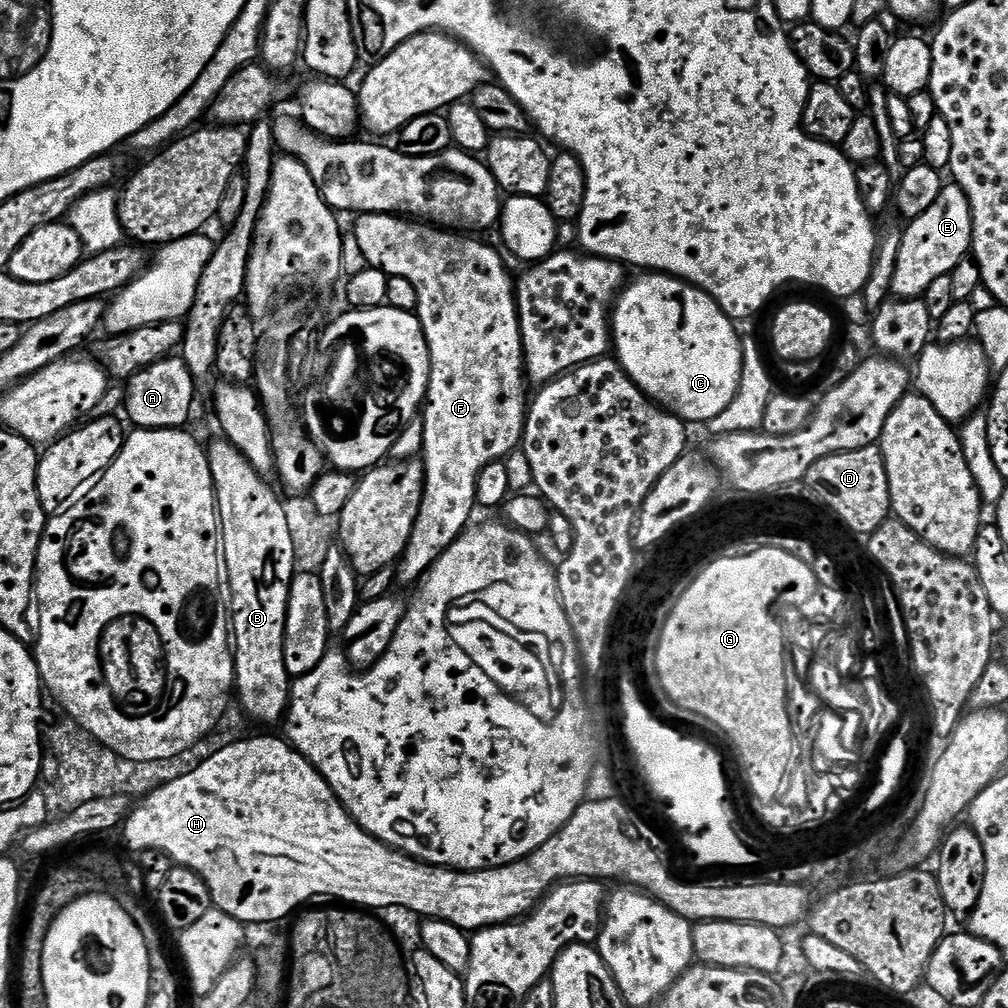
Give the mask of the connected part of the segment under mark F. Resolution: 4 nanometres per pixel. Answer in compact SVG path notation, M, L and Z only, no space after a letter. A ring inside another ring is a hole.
M366 212L355 220L354 234L368 267L377 268L388 277L406 278L414 286L418 294L415 313L420 317L432 359L428 394L422 408L423 500L410 540L396 566L399 584L413 587L471 523L472 512L477 507L477 480L483 468L510 456L523 441L530 391L524 370L514 276L508 273L503 258L490 245L472 240L476 238L471 235L387 212Z

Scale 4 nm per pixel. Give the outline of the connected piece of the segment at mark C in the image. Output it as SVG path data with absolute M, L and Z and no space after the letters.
M640 274L637 276L640 277L633 284L631 281L617 296L610 313L610 331L615 359L623 368L624 373L648 395L649 400L659 404L673 416L679 416L685 422L693 420L694 423L700 425L710 418L718 418L718 414L722 414L722 410L726 410L726 406L730 406L730 402L734 402L734 394L738 394L738 382L742 378L742 336L736 333L737 325L722 311L718 302L714 302L714 298L710 298L710 294L706 294L702 289L695 288L694 285L688 284L684 280L663 274Z

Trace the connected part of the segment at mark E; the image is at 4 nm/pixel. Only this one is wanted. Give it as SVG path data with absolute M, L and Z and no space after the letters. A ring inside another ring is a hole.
M954 182L945 183L938 198L934 198L934 206L911 217L909 224L912 225L903 229L904 237L892 279L891 295L901 300L923 297L930 282L951 276L954 266L958 266L958 262L969 255L974 239L970 202Z

